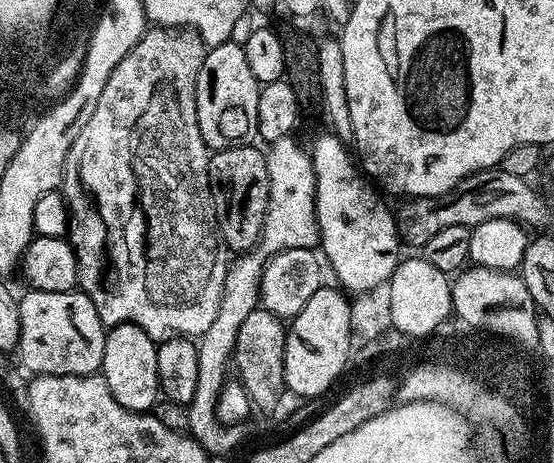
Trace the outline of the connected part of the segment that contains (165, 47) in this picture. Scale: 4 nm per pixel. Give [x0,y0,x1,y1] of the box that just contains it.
[59,26,231,341]

